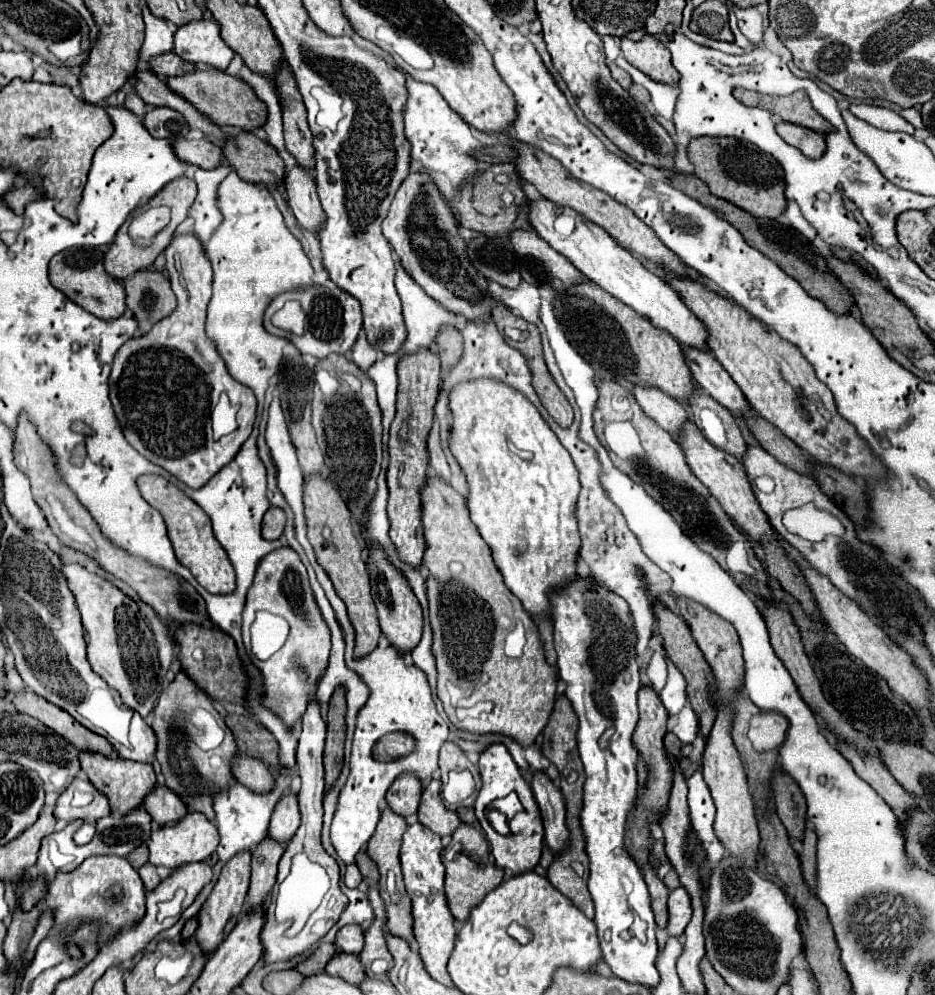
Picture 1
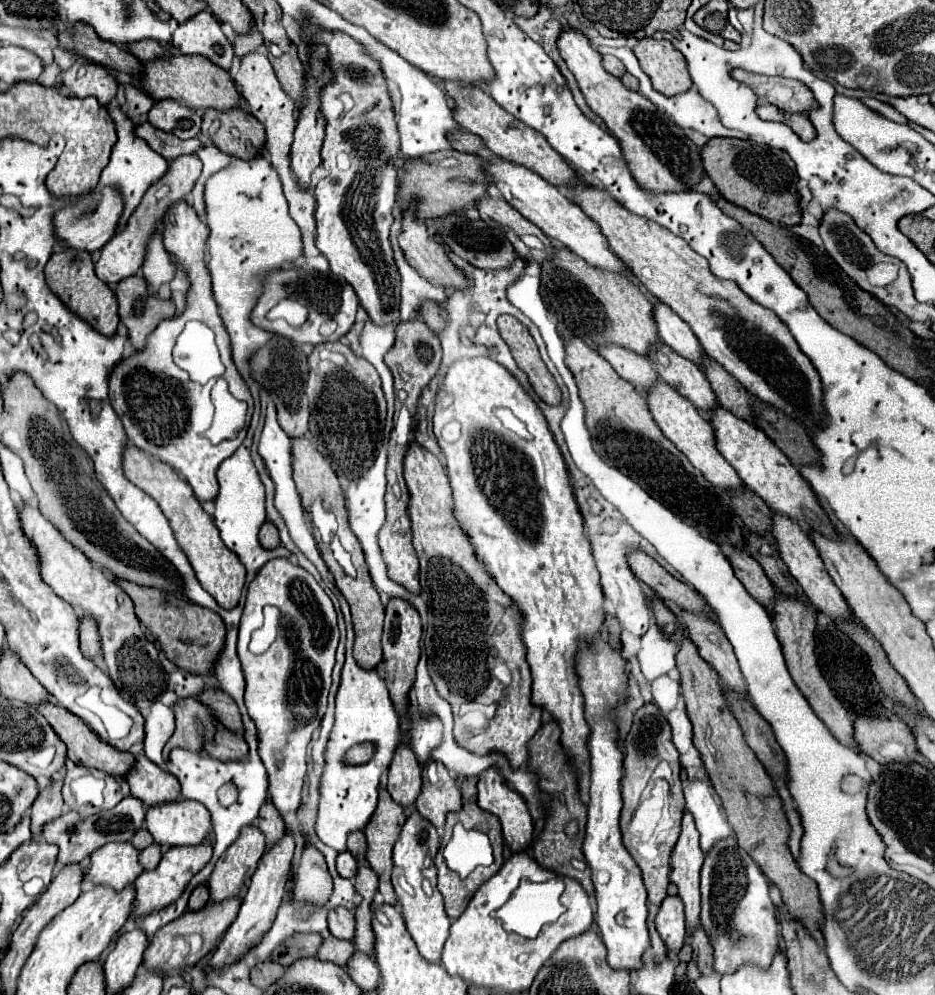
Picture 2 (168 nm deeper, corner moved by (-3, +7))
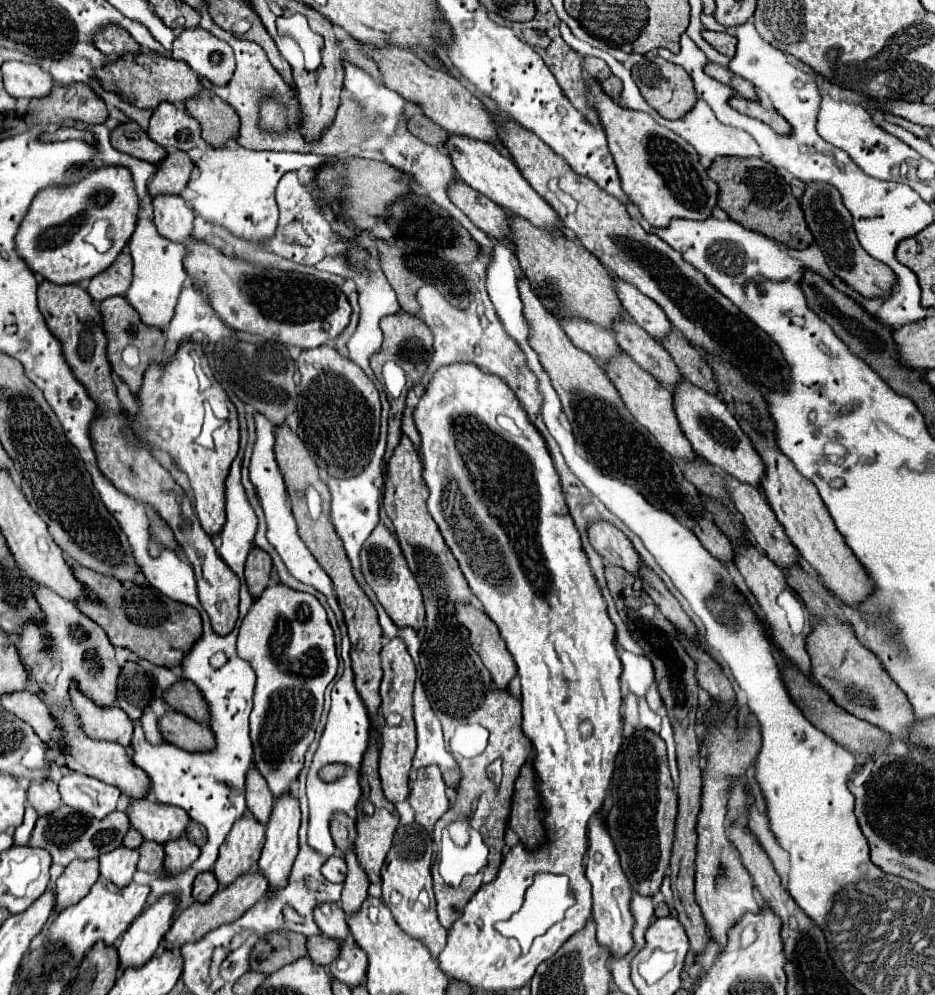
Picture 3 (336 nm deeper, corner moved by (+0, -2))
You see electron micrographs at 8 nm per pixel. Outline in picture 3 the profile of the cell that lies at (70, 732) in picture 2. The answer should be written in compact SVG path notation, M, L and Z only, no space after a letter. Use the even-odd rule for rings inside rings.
M29 690L11 692L1 696L1 706L17 718L25 720L37 732L37 736L49 744L49 748L61 750L61 744L57 744L57 736L61 736L57 732L57 722L49 716L49 710L39 696L31 694Z

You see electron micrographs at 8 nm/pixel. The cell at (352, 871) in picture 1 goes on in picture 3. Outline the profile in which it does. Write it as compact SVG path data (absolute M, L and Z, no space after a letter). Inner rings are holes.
M341 854L329 856L327 862L323 864L321 872L323 872L323 876L325 876L329 882L339 882L339 884L341 884L341 882L345 880L345 872L347 872L343 856L341 856Z

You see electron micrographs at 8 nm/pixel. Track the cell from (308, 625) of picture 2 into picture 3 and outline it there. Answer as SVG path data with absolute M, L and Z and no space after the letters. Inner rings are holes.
M277 584L253 602L239 628L237 652L257 674L251 712L253 764L277 798L289 792L291 782L303 768L305 750L321 718L323 692L337 674L333 630L315 596Z

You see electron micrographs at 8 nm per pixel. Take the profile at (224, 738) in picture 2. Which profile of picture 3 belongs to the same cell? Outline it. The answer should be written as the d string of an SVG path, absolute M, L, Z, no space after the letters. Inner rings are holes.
M167 712L159 718L159 730L169 744L185 748L189 752L199 752L213 748L213 734L207 724L199 724L181 712Z

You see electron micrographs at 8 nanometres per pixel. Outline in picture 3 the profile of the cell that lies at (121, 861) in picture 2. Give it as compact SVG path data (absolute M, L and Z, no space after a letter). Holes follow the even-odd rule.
M119 846L107 854L99 856L101 862L101 878L117 884L119 888L129 884L135 870L137 870L137 860L139 860L139 852Z

